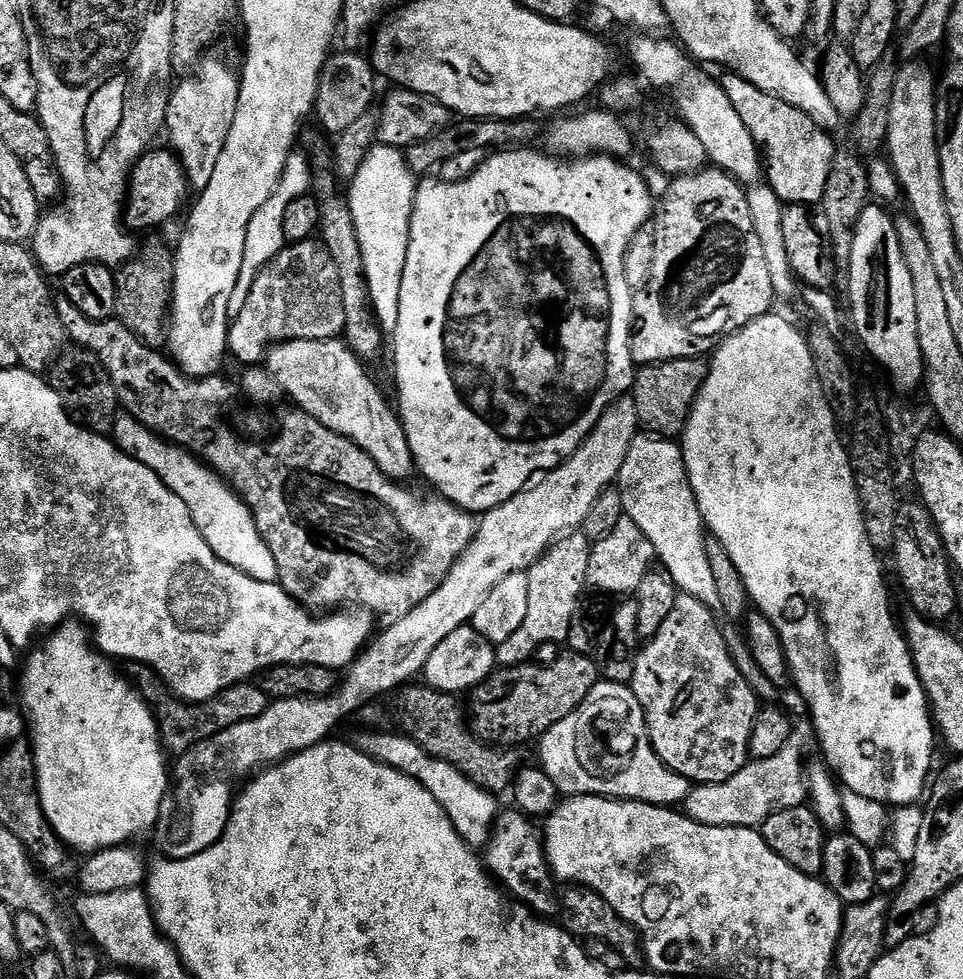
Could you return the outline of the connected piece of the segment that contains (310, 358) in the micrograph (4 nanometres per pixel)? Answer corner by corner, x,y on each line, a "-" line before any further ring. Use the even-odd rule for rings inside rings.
337,338
334,340
287,340
284,344
278,344
268,349
266,353
266,367
270,375
276,380
276,387
281,393
284,392
293,400
293,405
298,406
299,411
310,414
318,422
322,422
322,426
326,426
330,430
334,430
338,434
342,434
348,440
354,441
362,451
366,454
370,454
370,458
374,458
374,462
378,466
378,470
382,474
386,474
390,479
397,482
408,482
408,479
413,475
417,475
418,469
416,466
416,459
412,456
412,451
410,450
410,442
406,438
404,433
404,426
400,422
400,418
395,407
392,408
388,405
388,400
386,397
380,393
379,388
376,386
375,382
372,381
372,376
367,372
365,361
361,360
359,356
353,354
351,348
348,347
347,343
343,339

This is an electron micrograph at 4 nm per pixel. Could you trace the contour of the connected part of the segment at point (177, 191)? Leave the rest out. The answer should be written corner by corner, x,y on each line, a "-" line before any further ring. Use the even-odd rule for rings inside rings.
156,146
143,152
132,168
132,173
128,175
128,191
124,197
122,223
129,233
160,230
156,228
170,223
180,211
181,213
185,211
189,203
190,189
184,178
184,167
175,152
167,147
164,148
-
184,203
186,203
185,208
-
147,228
152,229
147,230

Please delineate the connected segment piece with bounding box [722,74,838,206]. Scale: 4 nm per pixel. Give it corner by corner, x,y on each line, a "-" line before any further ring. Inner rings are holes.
728,74
728,77
723,77
722,83
726,98
730,98
734,111
738,113
738,118
742,118
746,130
750,130
750,138
754,138
754,142
760,147
768,187
774,190
774,194
778,194
778,198
785,205
819,205
824,199
824,191
826,190
826,182
830,178
832,162
838,155
838,149
832,145
832,140
828,137
831,135
825,129
819,128
809,116
802,114
802,110
758,90
758,86
751,85
740,75

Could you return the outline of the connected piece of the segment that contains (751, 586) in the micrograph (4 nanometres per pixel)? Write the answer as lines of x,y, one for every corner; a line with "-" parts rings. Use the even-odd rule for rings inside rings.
769,314
750,322
733,336
727,337
715,349
711,357
713,360
710,360
708,377
704,379
704,384
696,395
692,413
688,415
688,424
682,433
684,465
707,531
716,536
718,542
722,542
726,554
734,558
738,574
742,574
746,582
749,601
758,611
766,614
766,618
770,618
774,630
778,630
782,638
782,646
786,650
788,659
790,680
794,688
796,684
809,714
812,715
810,723
815,739
817,741
820,739
820,748
824,751
823,763
828,765
832,775
847,791
862,794
862,798
870,798
885,806
915,805
918,801
916,799
920,795
920,799
925,795
930,784
928,696
925,695
922,682
916,673
912,652
908,648
908,641
904,638
901,625
892,617
892,608
888,605
888,588
884,585
884,568
880,565
881,557
866,534
866,522
854,482
852,458
845,441
844,444
840,441
841,429
838,427
838,421
822,394
822,386
814,370
814,358
810,354
807,335
803,331
799,332
786,317
776,315

